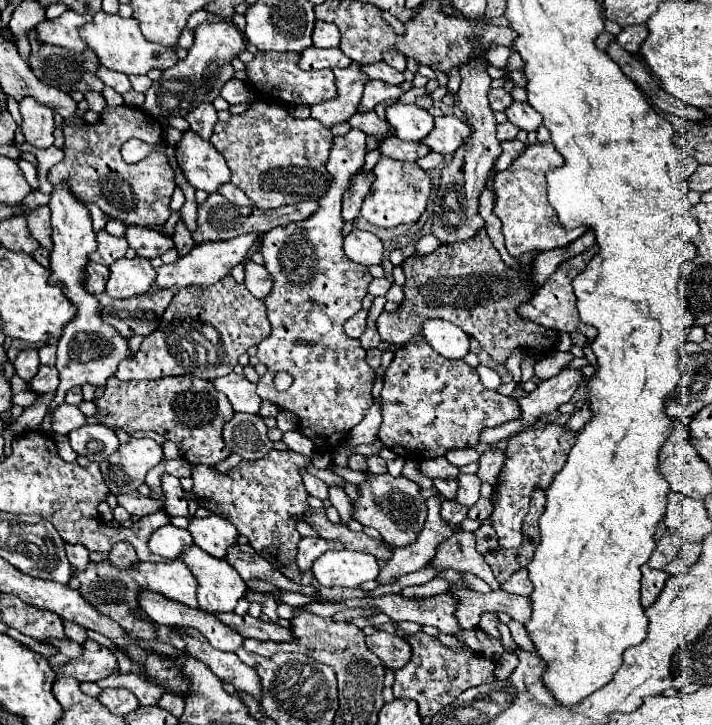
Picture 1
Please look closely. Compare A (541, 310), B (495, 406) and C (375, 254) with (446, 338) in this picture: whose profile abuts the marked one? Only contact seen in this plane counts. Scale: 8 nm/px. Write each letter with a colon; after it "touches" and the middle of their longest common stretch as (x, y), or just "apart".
A: apart
B: touches (439, 352)
C: apart

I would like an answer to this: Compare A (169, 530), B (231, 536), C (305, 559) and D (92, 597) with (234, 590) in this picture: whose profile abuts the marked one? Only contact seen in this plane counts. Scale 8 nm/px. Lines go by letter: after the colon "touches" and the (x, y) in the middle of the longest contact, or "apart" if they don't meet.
A: touches (183, 549)
B: touches (208, 552)
C: apart
D: touches (194, 577)

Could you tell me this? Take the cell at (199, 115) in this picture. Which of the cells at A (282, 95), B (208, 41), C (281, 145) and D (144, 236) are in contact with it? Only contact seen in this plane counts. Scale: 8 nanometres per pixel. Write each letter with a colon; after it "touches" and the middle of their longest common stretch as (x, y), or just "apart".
A: apart
B: touches (196, 106)
C: touches (213, 129)
D: apart

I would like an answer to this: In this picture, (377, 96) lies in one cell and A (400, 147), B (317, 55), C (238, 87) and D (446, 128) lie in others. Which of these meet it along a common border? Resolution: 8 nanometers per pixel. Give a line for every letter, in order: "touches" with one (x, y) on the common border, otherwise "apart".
A: apart
B: apart
C: apart
D: apart

